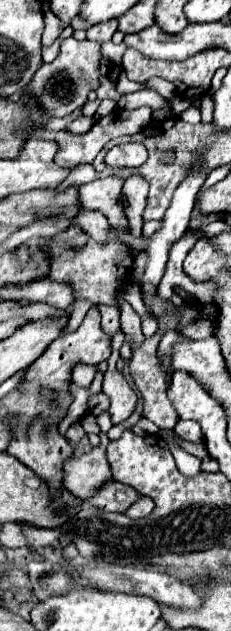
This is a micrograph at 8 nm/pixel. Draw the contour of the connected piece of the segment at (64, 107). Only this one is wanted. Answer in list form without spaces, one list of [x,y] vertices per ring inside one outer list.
[[[67,38],[61,42],[61,54],[51,64],[51,76],[57,82],[31,82],[31,90],[37,92],[33,96],[43,104],[49,116],[61,118],[61,116],[71,114],[75,108],[87,102],[89,90],[99,86],[97,78],[101,76],[101,60],[103,60],[99,48],[101,48],[99,42],[89,42],[89,40],[79,42],[75,38]]]

